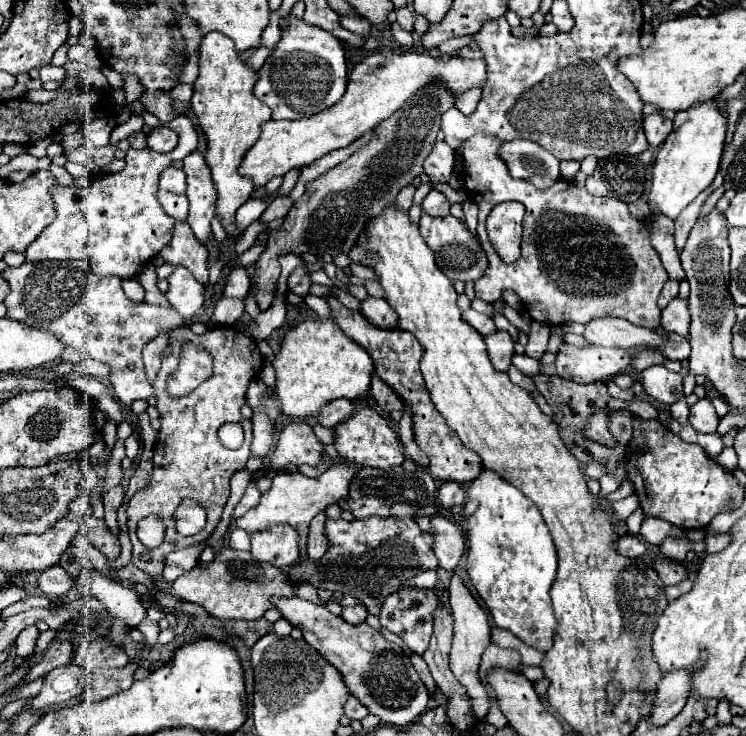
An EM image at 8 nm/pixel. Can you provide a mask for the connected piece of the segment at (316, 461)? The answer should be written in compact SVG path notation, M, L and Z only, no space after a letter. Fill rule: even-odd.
M291 422L277 436L275 450L269 454L269 462L275 468L285 468L285 464L309 464L317 468L323 462L325 448L317 440L313 428L307 422Z

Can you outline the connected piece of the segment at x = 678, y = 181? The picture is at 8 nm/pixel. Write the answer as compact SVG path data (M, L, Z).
M715 98L695 104L685 112L677 112L673 132L657 152L653 166L653 186L649 194L649 200L653 200L667 218L675 220L683 208L687 208L707 186L711 186L719 168L725 134L727 116Z

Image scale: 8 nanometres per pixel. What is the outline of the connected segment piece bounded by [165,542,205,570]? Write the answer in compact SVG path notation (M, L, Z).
M205 542L187 546L183 550L177 550L177 552L169 554L169 558L167 558L165 564L177 564L177 566L183 566L185 570L193 570L197 566L197 562L199 562L199 556L201 556L203 546L205 546Z

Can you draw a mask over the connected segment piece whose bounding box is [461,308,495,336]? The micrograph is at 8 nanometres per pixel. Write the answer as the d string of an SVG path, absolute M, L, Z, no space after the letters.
M473 308L465 310L465 312L461 314L461 318L465 318L465 322L467 322L469 326L473 326L473 328L475 328L479 334L483 334L483 336L495 332L495 324L493 324L491 316L481 314L481 312L475 312Z

